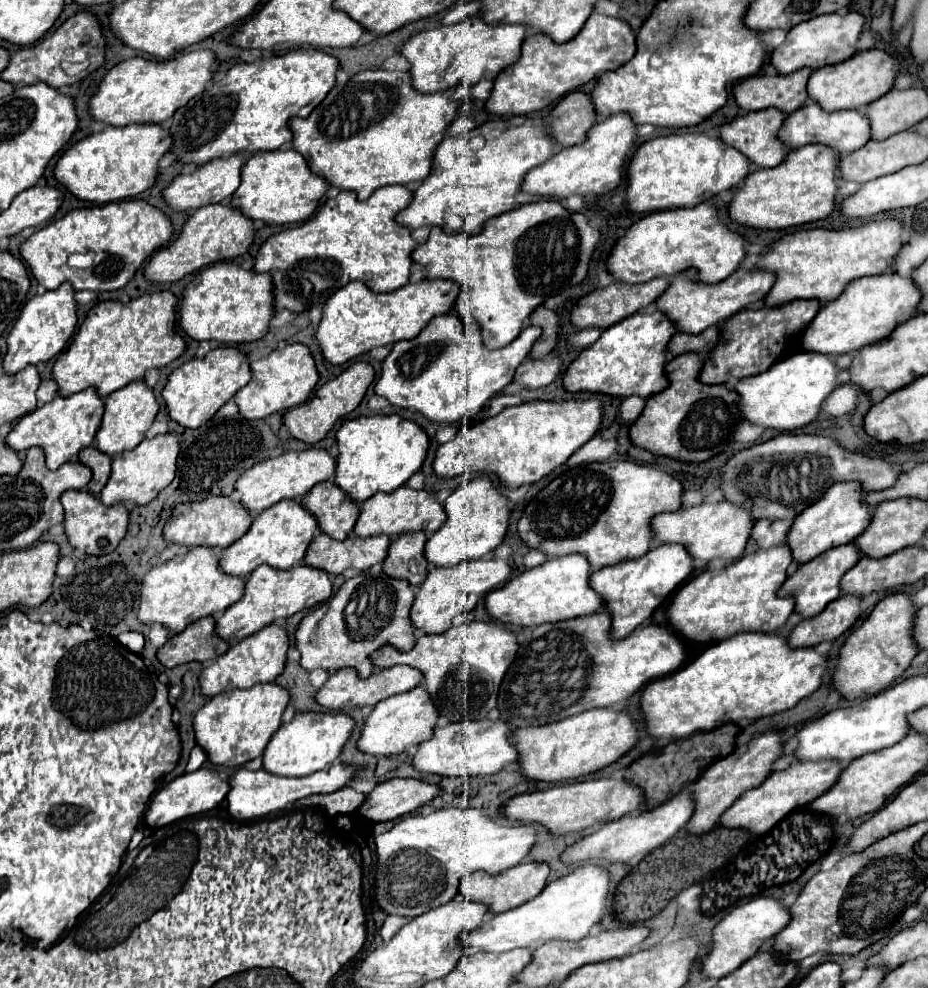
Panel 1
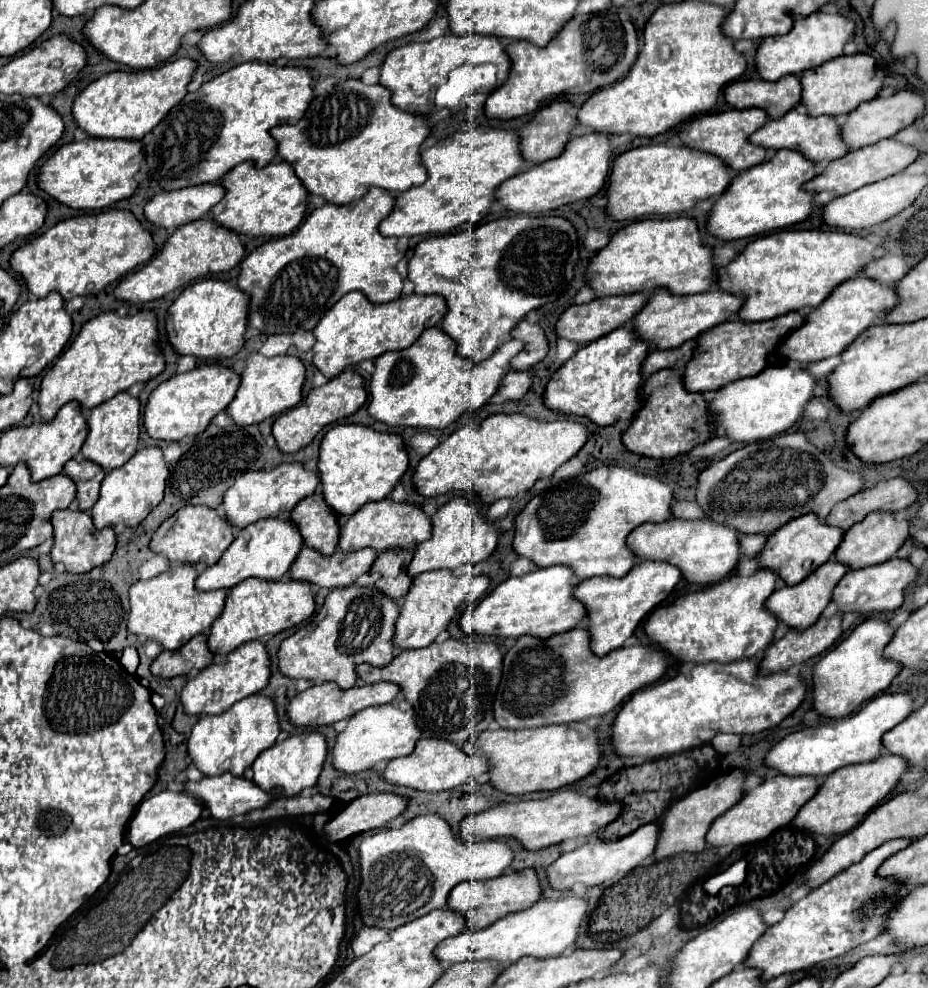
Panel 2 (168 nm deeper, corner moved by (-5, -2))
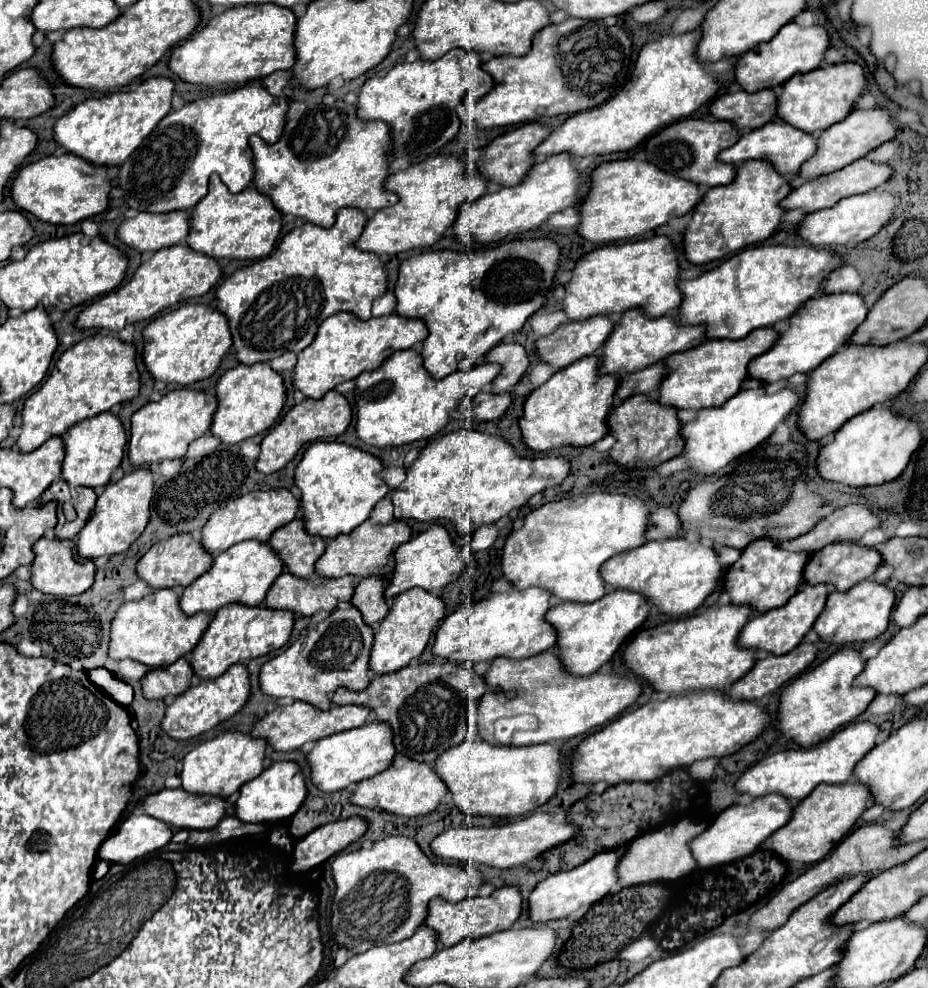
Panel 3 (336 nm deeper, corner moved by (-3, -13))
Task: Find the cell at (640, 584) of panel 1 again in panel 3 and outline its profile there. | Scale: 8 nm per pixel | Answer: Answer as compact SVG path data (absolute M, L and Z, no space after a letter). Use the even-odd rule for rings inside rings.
M625 590L609 592L607 596L591 604L561 602L553 606L547 612L547 622L557 632L555 648L559 652L559 658L563 660L563 668L567 668L567 672L575 672L577 676L591 676L591 672L597 672L603 664L611 660L617 648L643 624L649 608L651 604L645 596Z

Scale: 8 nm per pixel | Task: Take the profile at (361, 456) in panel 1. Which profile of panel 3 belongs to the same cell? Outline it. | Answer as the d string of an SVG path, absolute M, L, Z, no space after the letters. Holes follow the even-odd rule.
M313 442L295 470L295 486L301 492L299 506L307 534L331 540L339 534L349 534L365 522L373 506L389 490L381 478L381 470L383 462L363 450L341 442Z

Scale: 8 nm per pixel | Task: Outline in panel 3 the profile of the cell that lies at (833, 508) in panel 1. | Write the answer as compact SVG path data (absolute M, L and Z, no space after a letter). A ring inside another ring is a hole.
M755 540L743 552L741 558L729 566L723 582L723 592L729 594L731 604L751 604L755 612L767 612L771 608L783 606L803 582L803 568L809 554L787 552L779 548L773 540Z

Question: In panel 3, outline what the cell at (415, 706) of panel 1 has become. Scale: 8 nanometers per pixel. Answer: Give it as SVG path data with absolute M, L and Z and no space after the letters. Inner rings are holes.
M371 722L363 724L355 730L345 730L327 738L321 738L315 742L315 746L305 754L309 770L311 770L311 782L321 792L337 792L343 788L349 788L365 778L371 778L379 772L383 772L395 756L393 746L393 732L383 722Z

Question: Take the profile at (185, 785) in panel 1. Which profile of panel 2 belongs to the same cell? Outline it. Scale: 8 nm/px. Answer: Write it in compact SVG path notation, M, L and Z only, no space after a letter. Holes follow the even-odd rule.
M165 789L157 795L145 797L129 823L129 831L127 831L129 843L133 843L133 847L143 847L143 845L157 841L163 835L179 833L179 831L187 829L189 825L193 825L201 817L201 813L203 813L201 805L197 805L197 801L193 801L187 793L181 793L181 789L175 789L175 791Z

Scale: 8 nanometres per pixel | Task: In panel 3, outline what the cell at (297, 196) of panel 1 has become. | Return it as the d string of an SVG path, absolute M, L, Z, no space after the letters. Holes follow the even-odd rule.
M211 178L209 192L203 200L199 200L199 204L195 204L189 222L191 230L185 244L195 252L201 252L215 260L249 260L259 256L263 258L273 250L281 230L281 214L275 212L269 196L263 196L253 186L239 194L231 194L219 178Z

